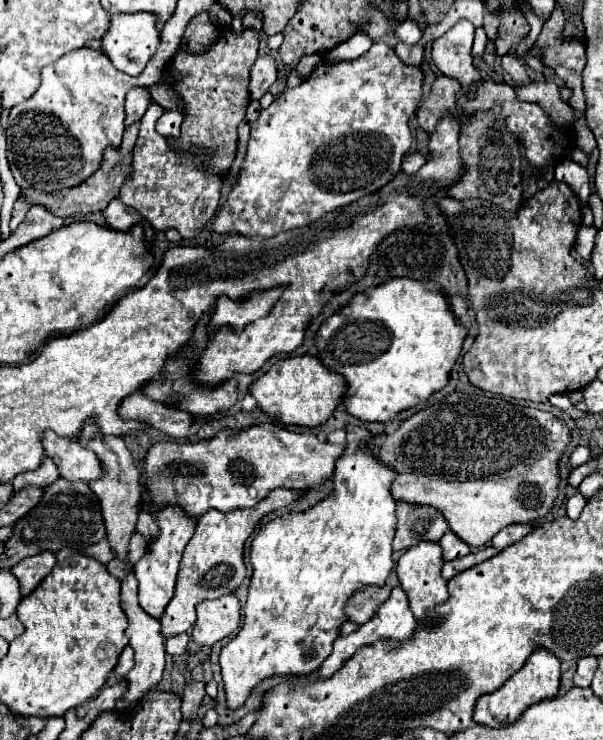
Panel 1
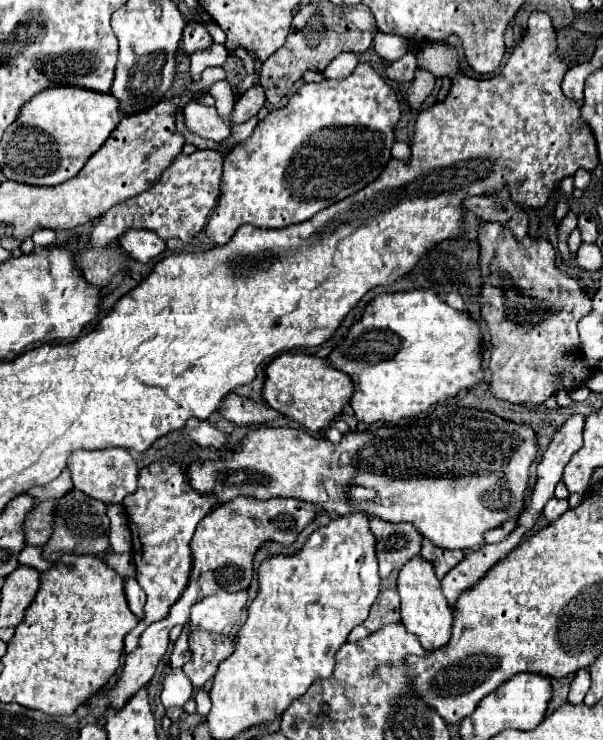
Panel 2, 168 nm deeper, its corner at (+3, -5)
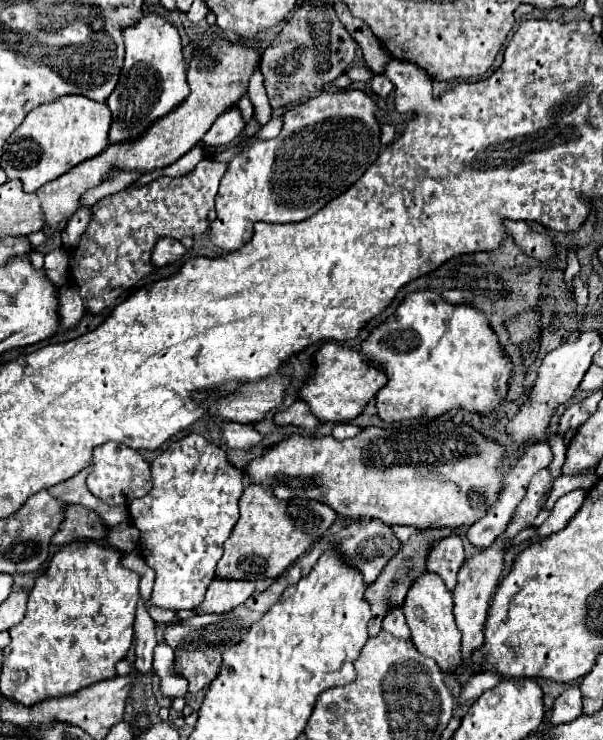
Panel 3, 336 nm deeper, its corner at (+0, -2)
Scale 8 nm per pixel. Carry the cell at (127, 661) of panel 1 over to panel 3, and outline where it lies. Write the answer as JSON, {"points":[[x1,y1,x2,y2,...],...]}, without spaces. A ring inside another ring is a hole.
{"points":[[190,434,178,442,172,442,152,462,152,482,154,488,148,496,128,504,130,518,140,530,138,548,142,550,146,564,156,572,152,602,174,612,182,608,196,610,196,604,204,600,204,592,214,578,216,564,222,556,222,546,238,520,238,498,244,492,244,476,228,462,228,456,222,448,210,444,198,434]]}

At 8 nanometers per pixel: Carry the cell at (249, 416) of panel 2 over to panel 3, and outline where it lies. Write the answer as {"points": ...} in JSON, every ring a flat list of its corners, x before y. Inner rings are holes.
{"points":[[300,400,294,402,288,410,276,412,274,422,276,422,278,426,298,426,298,428,310,428,310,430,314,430,316,426,322,424,322,422,312,414,312,410,308,408,308,404,300,402]]}

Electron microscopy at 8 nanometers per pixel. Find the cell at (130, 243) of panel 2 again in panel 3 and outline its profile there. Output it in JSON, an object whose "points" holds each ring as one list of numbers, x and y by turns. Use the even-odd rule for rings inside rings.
{"points":[[162,238,162,240,158,240,158,244,154,246,154,252,152,252,152,264,164,268,164,266,170,266,170,264,178,262,184,254,186,254,186,248,182,246,180,240,174,240,174,238]]}

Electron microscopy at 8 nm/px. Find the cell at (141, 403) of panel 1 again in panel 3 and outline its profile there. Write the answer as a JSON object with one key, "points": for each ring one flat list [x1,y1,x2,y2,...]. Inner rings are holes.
{"points":[[224,422,222,424,222,434,226,438,226,444,230,448,242,448,242,450,250,450,256,444,262,442,262,434,258,430,254,430,252,426,244,426,244,424,232,424,232,422]]}

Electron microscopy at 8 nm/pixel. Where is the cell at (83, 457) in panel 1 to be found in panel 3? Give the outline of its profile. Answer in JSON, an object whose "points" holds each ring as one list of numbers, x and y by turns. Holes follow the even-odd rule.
{"points":[[116,442,102,444,94,448,94,462,92,462,92,474,88,476,88,490,110,506,120,506,120,504,128,506,130,500,142,498,152,490,150,462,146,462,140,452,124,444]]}

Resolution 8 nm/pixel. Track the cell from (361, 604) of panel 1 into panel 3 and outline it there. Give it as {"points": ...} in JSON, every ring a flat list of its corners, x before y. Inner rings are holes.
{"points":[[394,608,394,610,390,610,390,612,386,614,382,628,384,628,386,632,390,632,392,636,396,636,396,638,404,638,404,640,410,638,410,628,408,628,406,618,404,618,404,614,402,614,400,608]]}

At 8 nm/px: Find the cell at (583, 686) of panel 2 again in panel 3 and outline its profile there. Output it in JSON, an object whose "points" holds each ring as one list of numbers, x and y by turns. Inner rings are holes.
{"points":[[568,688,566,692,562,692,552,706,552,716,550,716,550,724,566,724,576,720,582,714,582,694,580,688]]}

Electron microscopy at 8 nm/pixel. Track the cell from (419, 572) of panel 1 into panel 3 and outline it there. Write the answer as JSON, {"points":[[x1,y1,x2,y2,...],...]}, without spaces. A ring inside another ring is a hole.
{"points":[[424,572,410,588,406,602,402,606,402,612,406,616,406,622,412,630,412,642,416,650,440,666,442,672,454,674,456,668,462,664,462,654,460,654,460,640,462,634,454,624,454,614,452,614,452,594,444,588,444,582,440,576,432,572]]}

